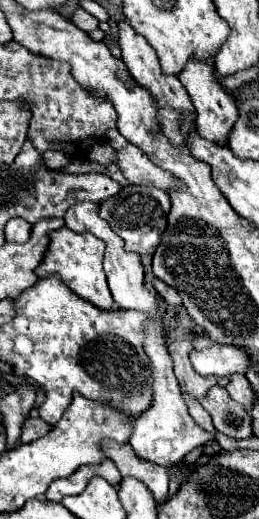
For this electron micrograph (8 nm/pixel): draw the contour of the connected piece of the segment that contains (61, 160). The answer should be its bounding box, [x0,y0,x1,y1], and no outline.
[42,150,71,170]

